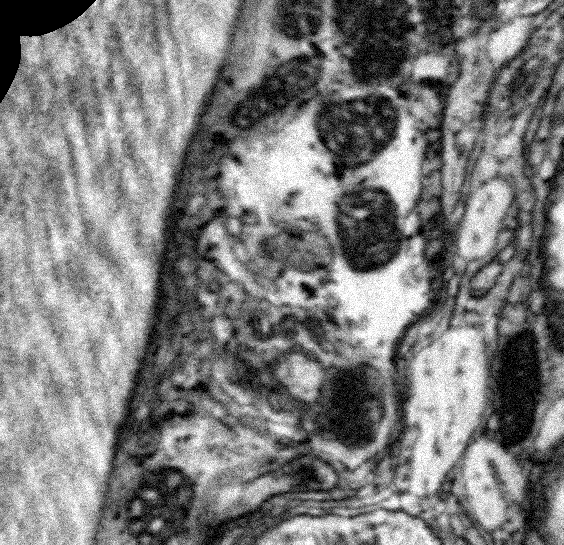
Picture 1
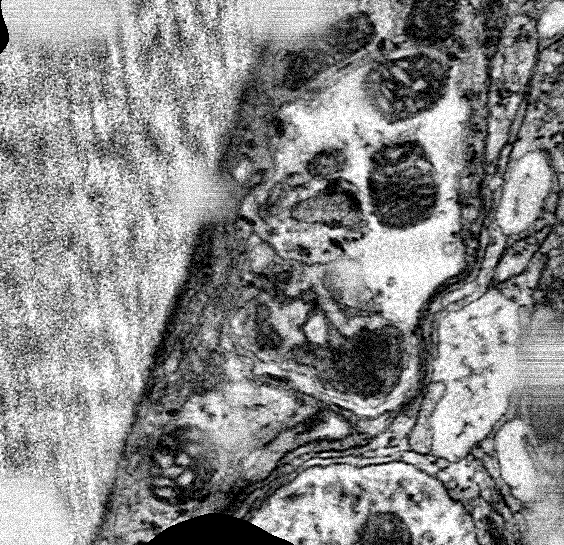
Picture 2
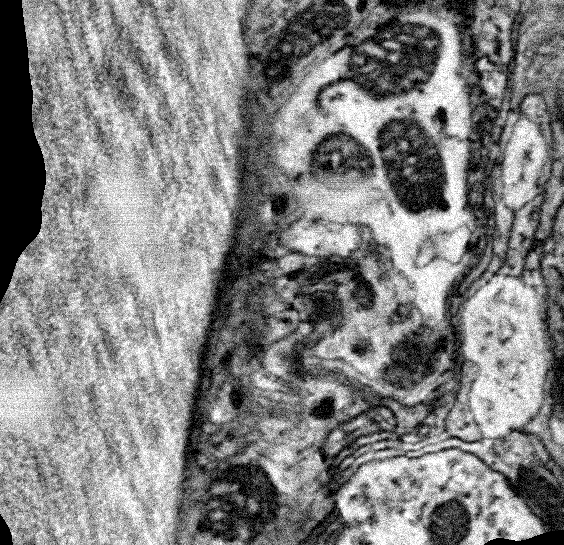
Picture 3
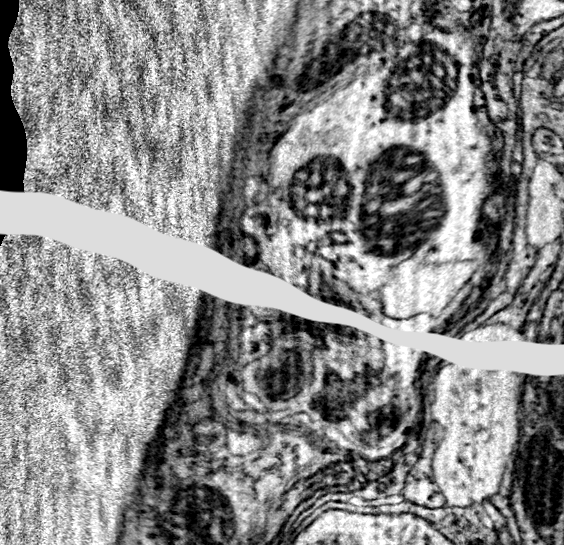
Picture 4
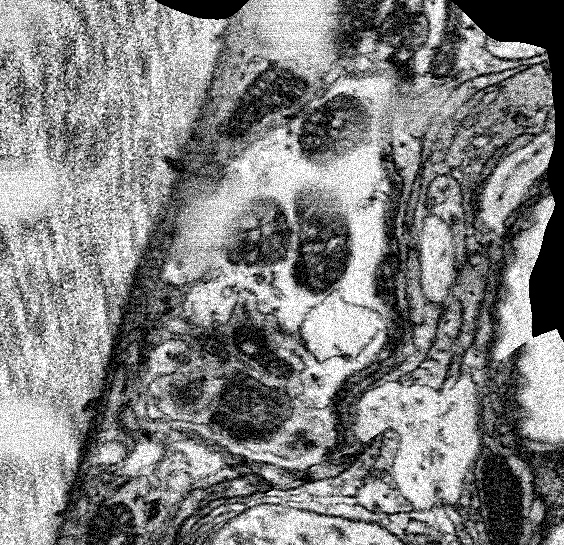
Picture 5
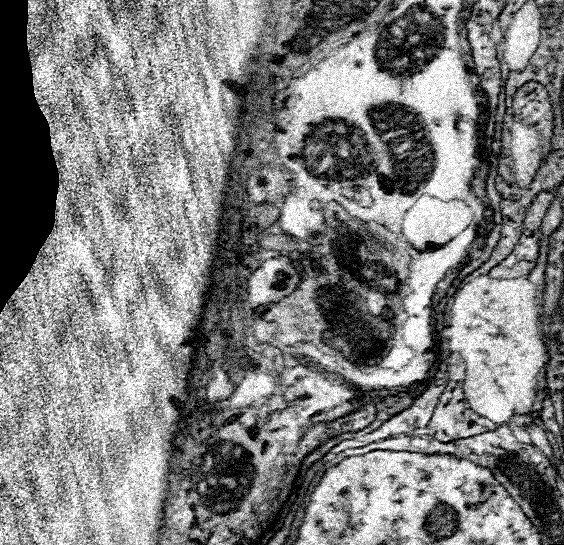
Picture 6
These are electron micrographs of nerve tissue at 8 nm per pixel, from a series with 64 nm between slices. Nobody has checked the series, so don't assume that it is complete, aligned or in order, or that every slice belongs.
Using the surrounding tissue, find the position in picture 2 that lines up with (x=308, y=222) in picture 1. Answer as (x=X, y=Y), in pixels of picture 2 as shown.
(x=341, y=181)

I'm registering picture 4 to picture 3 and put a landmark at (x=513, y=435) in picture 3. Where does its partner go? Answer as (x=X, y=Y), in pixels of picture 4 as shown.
(x=471, y=509)

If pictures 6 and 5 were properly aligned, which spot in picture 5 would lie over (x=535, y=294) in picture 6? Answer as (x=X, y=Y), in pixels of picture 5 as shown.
(x=476, y=390)

